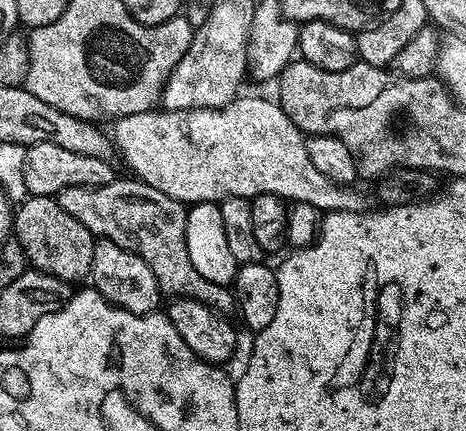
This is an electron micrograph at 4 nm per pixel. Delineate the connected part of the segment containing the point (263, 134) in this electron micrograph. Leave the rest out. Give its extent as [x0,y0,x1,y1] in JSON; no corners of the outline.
[109,95,367,214]

